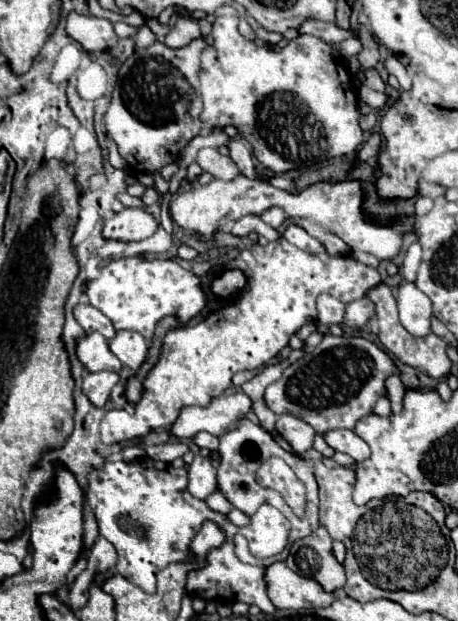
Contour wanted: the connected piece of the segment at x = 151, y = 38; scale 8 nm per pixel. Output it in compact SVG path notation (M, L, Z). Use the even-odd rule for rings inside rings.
M141 26L139 34L135 36L135 44L137 44L139 48L147 48L147 46L151 46L153 42L157 42L157 36L149 30L149 26Z

